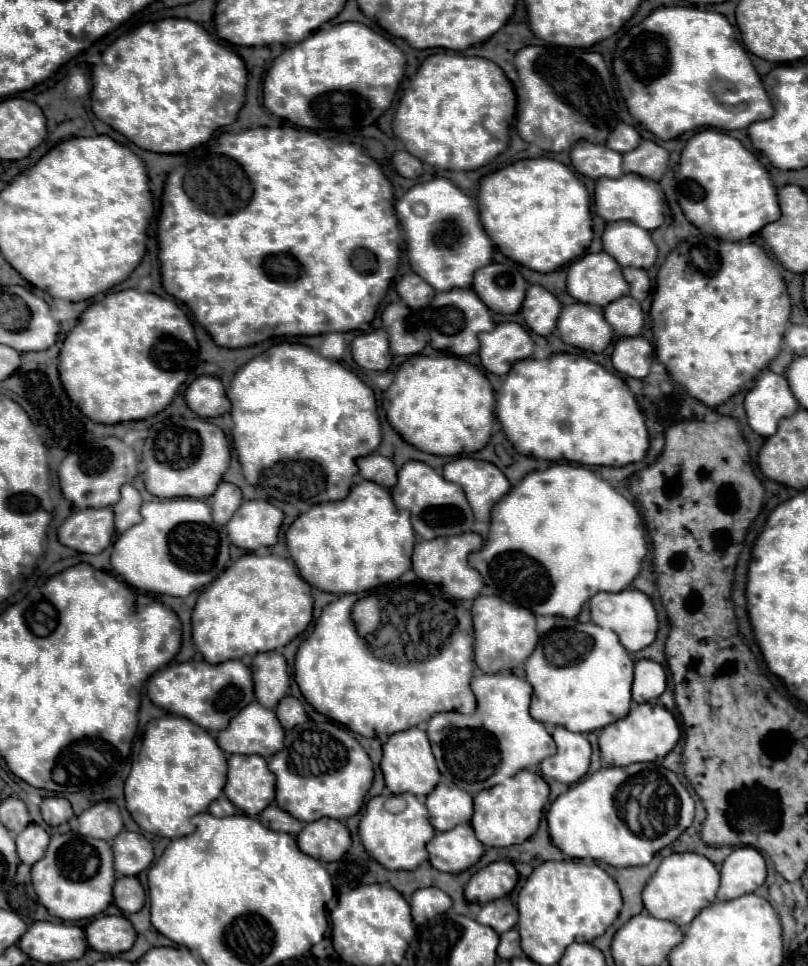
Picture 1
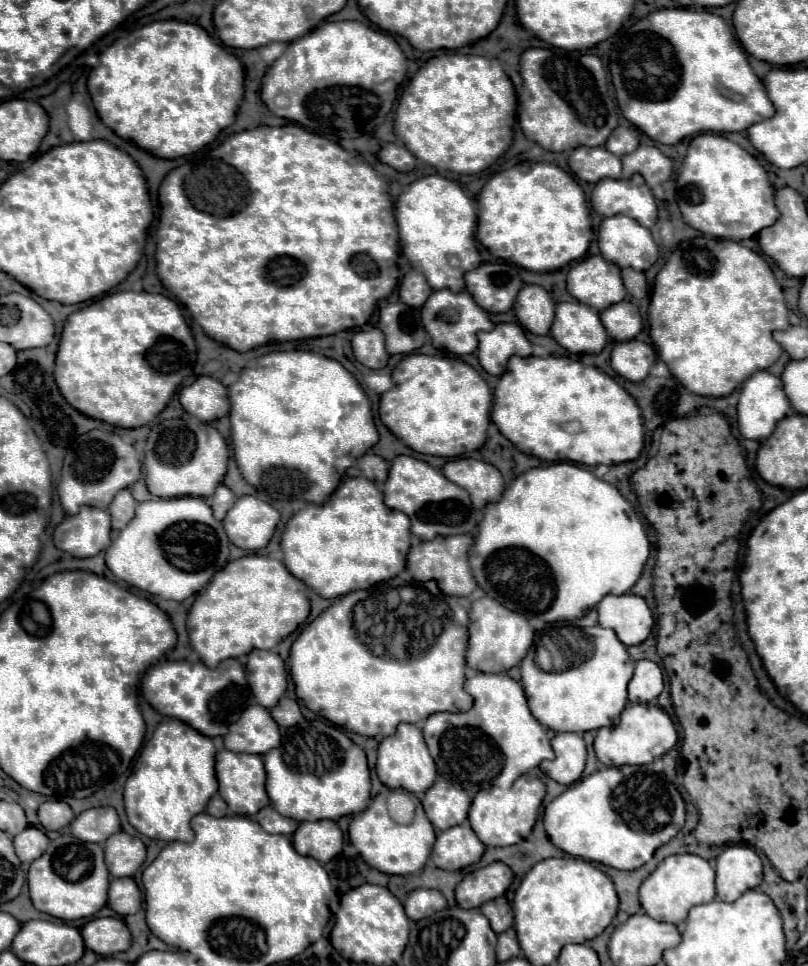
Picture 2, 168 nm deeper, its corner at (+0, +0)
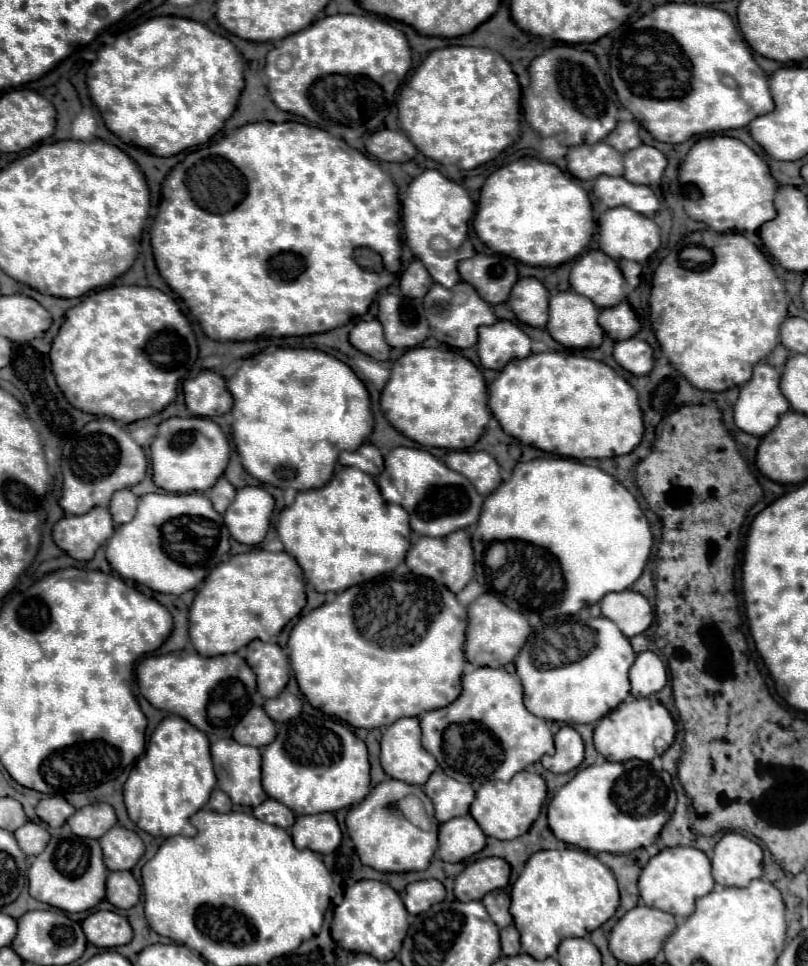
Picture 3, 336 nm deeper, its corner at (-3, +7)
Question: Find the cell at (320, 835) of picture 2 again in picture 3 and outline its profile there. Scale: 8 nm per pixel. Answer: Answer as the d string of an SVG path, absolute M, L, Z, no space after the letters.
M333 813L297 817L289 829L297 849L311 849L315 853L333 853L341 843L341 829Z

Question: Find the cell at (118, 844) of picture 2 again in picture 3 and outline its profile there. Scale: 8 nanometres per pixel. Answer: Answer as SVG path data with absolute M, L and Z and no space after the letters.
M121 825L109 829L99 839L99 843L103 847L105 865L111 871L133 869L135 863L141 859L143 851L145 851L145 845L143 845L141 837L135 831L129 831Z

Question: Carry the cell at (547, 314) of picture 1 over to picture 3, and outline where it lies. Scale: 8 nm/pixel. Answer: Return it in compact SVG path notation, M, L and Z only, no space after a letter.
M525 277L515 283L509 305L517 319L531 327L545 327L549 317L549 291L535 277Z

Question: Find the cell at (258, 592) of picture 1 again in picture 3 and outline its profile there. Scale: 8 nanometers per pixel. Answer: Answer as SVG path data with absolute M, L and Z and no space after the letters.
M249 551L217 565L189 609L189 637L203 657L235 653L253 639L273 641L305 607L305 579L295 559L281 551Z

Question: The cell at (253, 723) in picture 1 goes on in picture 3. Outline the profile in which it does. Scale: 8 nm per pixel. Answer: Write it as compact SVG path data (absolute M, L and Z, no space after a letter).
M259 705L251 707L243 715L243 721L239 721L239 725L235 725L233 729L233 739L241 745L251 747L265 747L275 739L275 735L277 735L275 723Z

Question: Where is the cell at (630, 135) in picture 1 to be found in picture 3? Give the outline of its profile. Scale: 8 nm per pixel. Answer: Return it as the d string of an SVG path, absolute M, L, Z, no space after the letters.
M621 121L613 133L605 137L605 143L615 147L619 153L627 153L641 145L639 139L639 123L637 121Z

